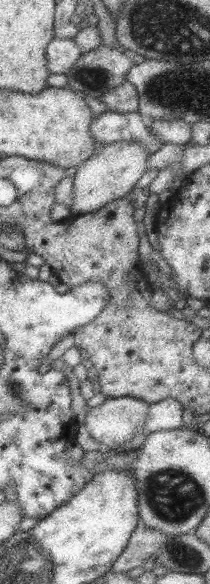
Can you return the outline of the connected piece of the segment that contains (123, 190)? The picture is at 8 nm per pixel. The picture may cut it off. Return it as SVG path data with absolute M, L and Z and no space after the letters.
M117 141L104 144L95 155L87 158L78 167L72 178L73 204L69 208L70 217L83 217L101 209L107 203L127 197L137 179L147 170L150 151L135 141Z

